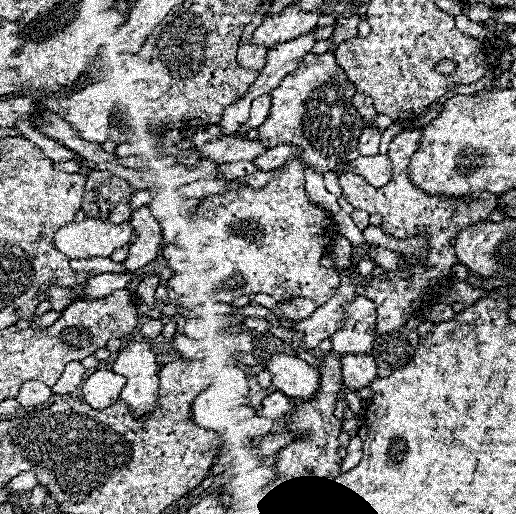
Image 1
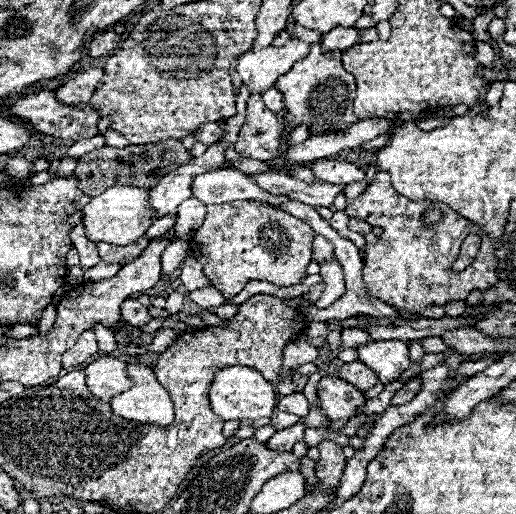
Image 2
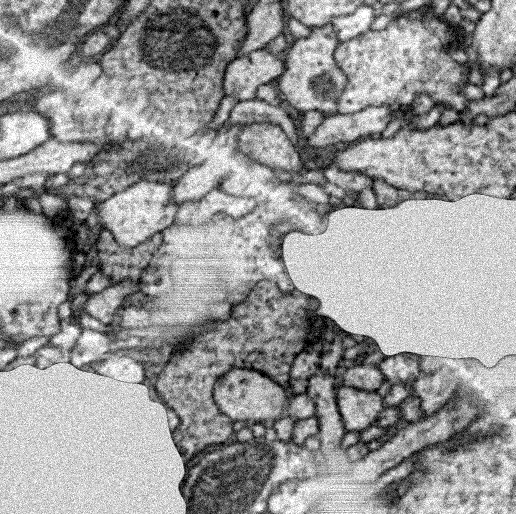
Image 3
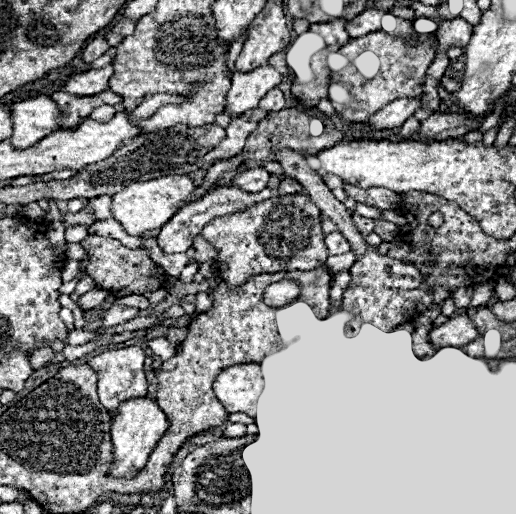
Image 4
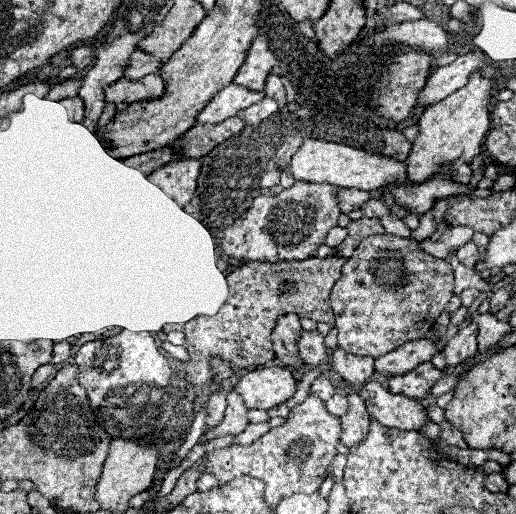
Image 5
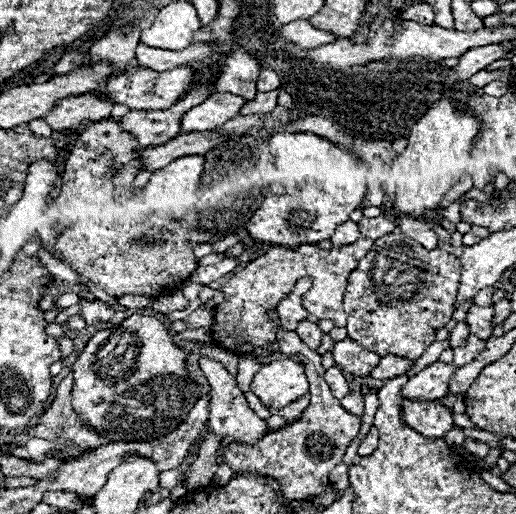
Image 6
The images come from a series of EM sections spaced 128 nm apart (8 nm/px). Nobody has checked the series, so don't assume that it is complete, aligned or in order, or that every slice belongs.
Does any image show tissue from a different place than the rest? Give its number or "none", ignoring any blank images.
none

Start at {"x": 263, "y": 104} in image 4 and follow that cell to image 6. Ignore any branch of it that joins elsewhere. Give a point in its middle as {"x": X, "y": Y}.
{"x": 269, "y": 81}

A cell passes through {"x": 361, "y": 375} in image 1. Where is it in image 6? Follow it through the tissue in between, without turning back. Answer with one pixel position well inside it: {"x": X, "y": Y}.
{"x": 356, "y": 361}

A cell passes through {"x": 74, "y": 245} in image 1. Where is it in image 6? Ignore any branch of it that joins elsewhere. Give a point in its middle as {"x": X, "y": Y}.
{"x": 169, "y": 191}

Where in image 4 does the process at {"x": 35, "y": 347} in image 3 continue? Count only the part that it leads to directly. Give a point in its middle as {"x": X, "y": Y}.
{"x": 11, "y": 373}

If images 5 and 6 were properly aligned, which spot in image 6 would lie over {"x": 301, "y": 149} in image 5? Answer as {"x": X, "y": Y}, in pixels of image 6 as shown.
{"x": 294, "y": 152}

